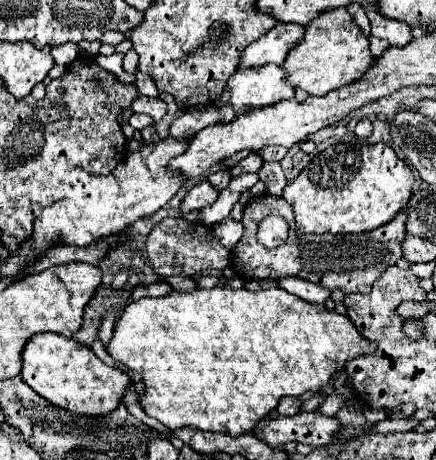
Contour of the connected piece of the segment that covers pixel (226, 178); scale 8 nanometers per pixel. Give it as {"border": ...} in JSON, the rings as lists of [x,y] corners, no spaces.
{"border":[[[220,168],[220,170],[216,170],[208,176],[208,182],[214,184],[216,188],[220,188],[220,190],[224,190],[230,180],[232,180],[232,172],[228,168]]]}

